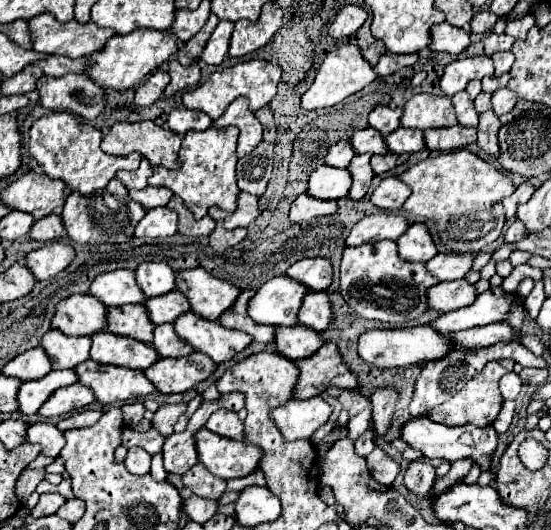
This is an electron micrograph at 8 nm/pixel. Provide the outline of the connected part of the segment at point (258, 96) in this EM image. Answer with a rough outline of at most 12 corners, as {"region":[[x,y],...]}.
{"region":[[252,59],[184,93],[188,109],[218,119],[240,95],[250,111],[272,101],[282,69]]}

